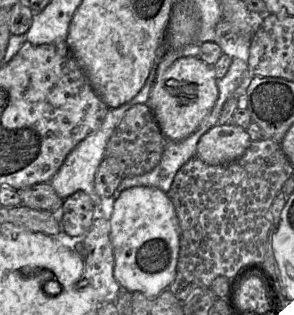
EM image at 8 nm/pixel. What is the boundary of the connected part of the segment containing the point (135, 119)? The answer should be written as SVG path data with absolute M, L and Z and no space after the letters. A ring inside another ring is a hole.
M135 104L126 111L112 133L106 146L105 157L120 160L124 165L125 177L143 175L159 164L166 139L150 107L147 104Z

